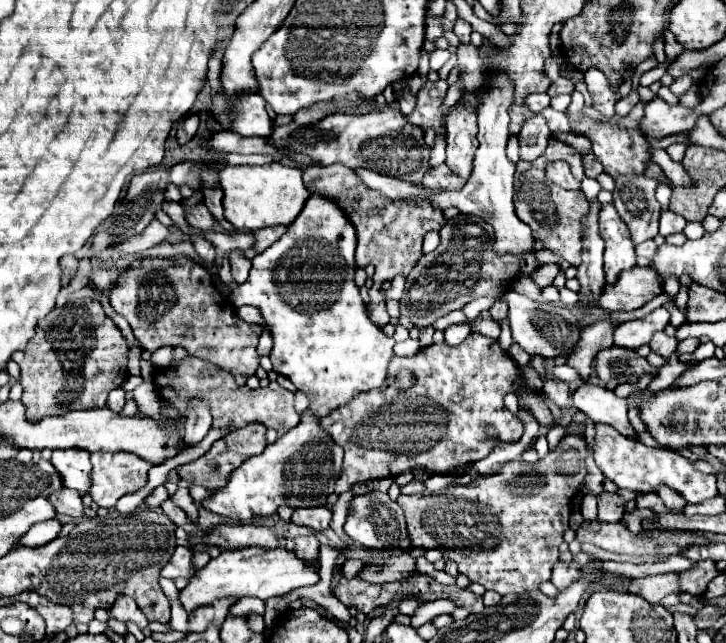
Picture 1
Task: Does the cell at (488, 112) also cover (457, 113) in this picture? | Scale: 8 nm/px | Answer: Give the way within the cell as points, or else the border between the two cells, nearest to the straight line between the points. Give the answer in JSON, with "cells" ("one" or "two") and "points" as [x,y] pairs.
{"cells":"two","points":[[465,181],[468,181],[472,173],[472,160],[479,146],[477,139],[479,132],[477,113]]}

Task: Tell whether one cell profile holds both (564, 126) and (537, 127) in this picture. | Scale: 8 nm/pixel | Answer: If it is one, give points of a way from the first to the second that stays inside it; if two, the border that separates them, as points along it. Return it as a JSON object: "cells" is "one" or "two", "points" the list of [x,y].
{"cells":"two","points":[[540,113],[546,119],[551,135]]}

